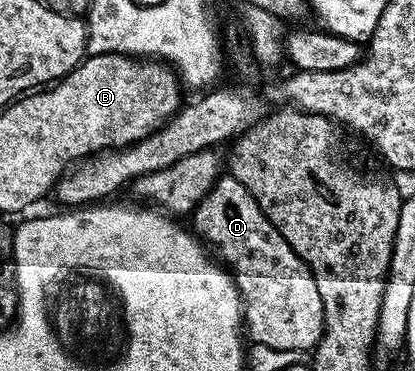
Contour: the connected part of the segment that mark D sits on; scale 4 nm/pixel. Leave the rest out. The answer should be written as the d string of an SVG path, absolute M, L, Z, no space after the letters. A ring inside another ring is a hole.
M223 174L214 182L214 188L206 194L204 201L200 201L198 208L192 212L193 219L192 227L199 240L211 248L214 246L222 254L221 262L234 276L234 284L242 296L242 318L248 339L250 335L249 342L268 345L277 351L313 352L324 329L324 305L320 301L320 289L316 289L316 281L306 262L294 252L288 241L284 241L272 221L264 217L252 193L248 193L248 189L244 189L244 185L240 185L233 175Z

